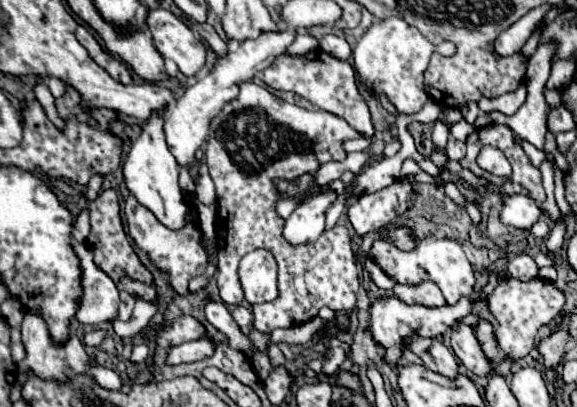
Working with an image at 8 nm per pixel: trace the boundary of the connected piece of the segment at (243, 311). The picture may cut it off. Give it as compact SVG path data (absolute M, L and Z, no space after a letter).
M237 305L237 307L233 309L233 319L235 319L235 321L237 321L237 325L243 329L243 327L249 327L249 325L251 325L253 315L251 315L251 311L249 311L247 307Z

